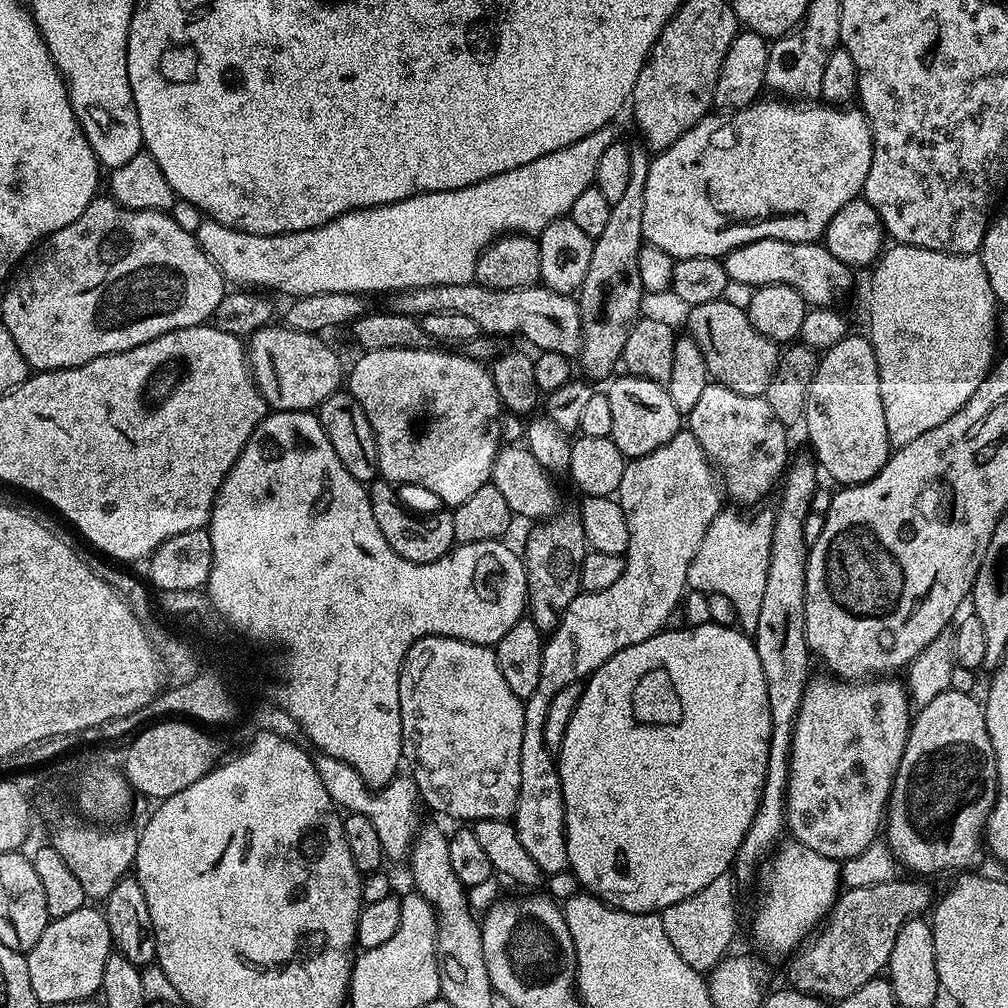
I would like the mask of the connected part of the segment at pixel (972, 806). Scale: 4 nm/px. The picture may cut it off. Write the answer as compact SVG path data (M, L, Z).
M949 688L947 692L938 694L929 704L915 713L912 721L912 729L908 731L906 750L902 754L902 762L896 771L896 777L892 783L892 795L888 797L886 809L886 843L888 849L901 865L909 868L909 873L924 874L920 872L952 872L957 870L972 870L980 860L980 851L986 848L984 828L988 825L988 815L992 813L992 807L996 805L996 755L990 734L986 730L986 718L984 717L983 703L970 692L959 692Z

